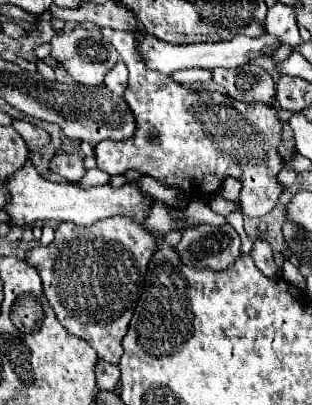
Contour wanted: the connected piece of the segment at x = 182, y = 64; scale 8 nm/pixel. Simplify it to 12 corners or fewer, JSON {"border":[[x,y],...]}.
{"border":[[147,35],[137,51],[159,73],[235,69],[273,57],[275,35],[171,45]]}

